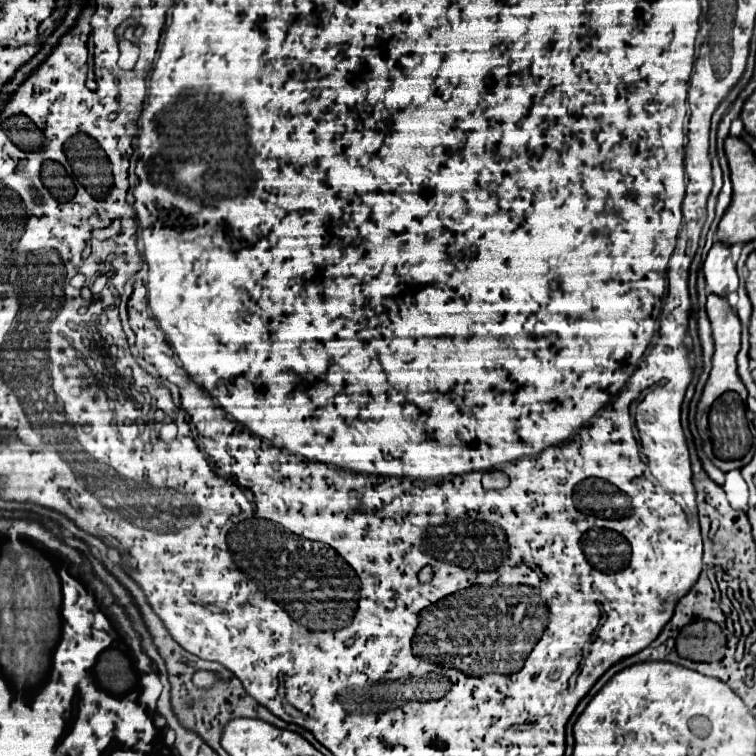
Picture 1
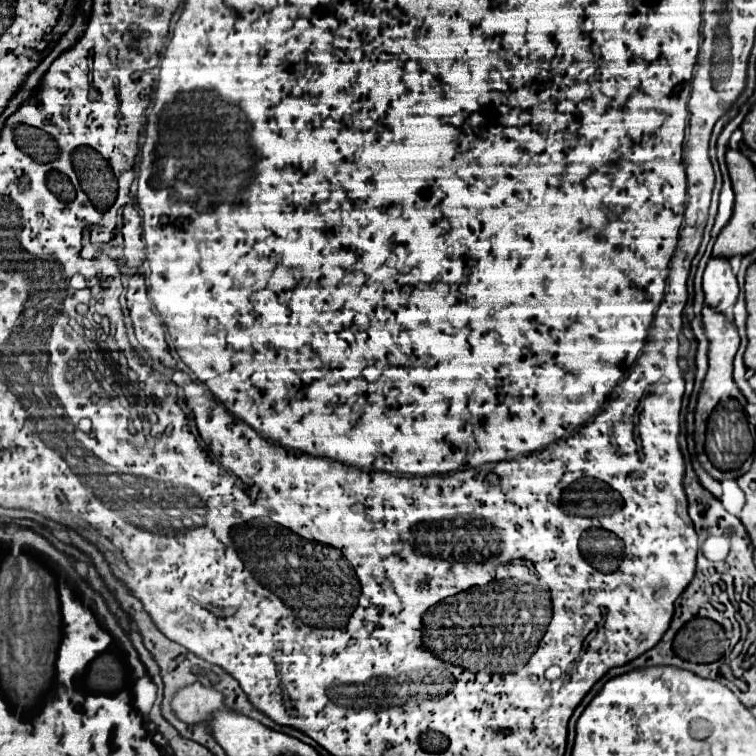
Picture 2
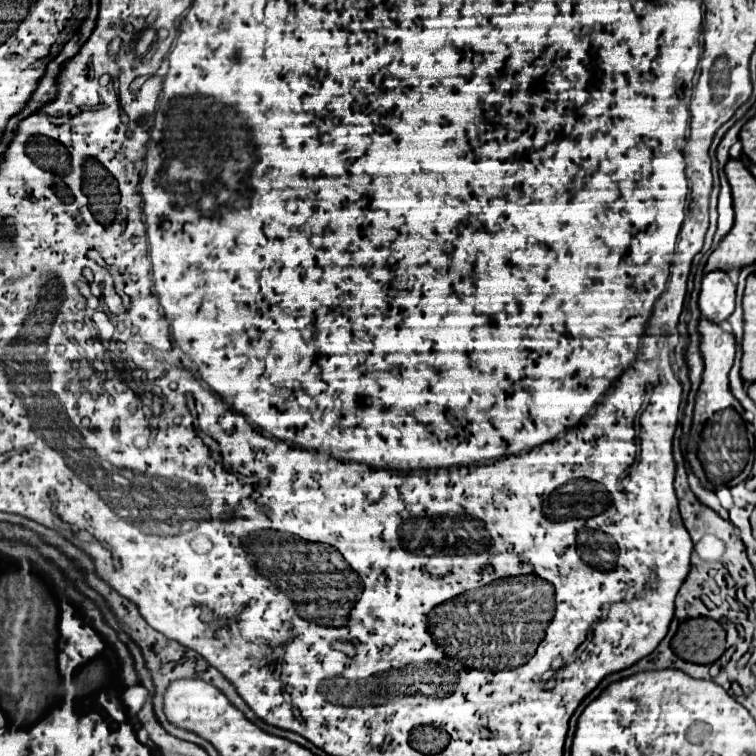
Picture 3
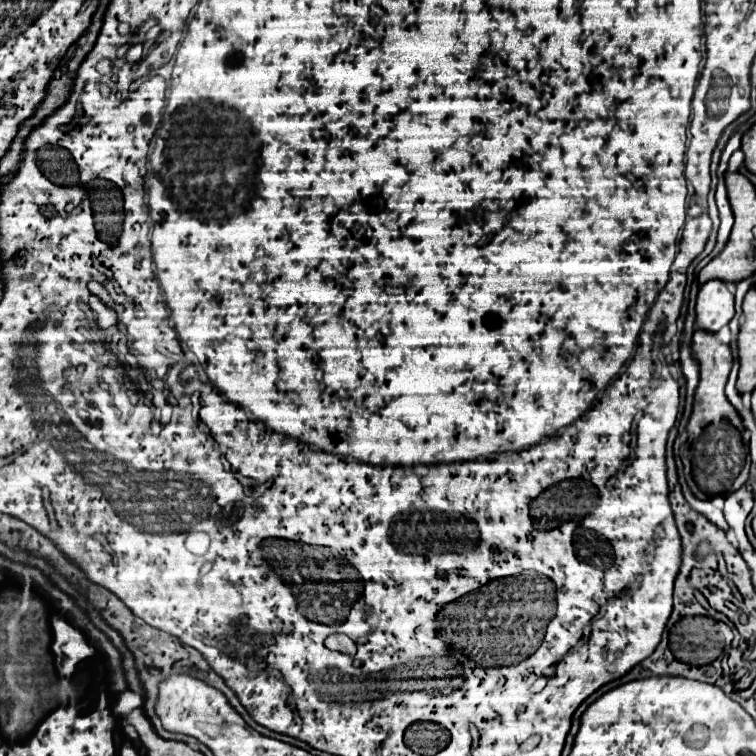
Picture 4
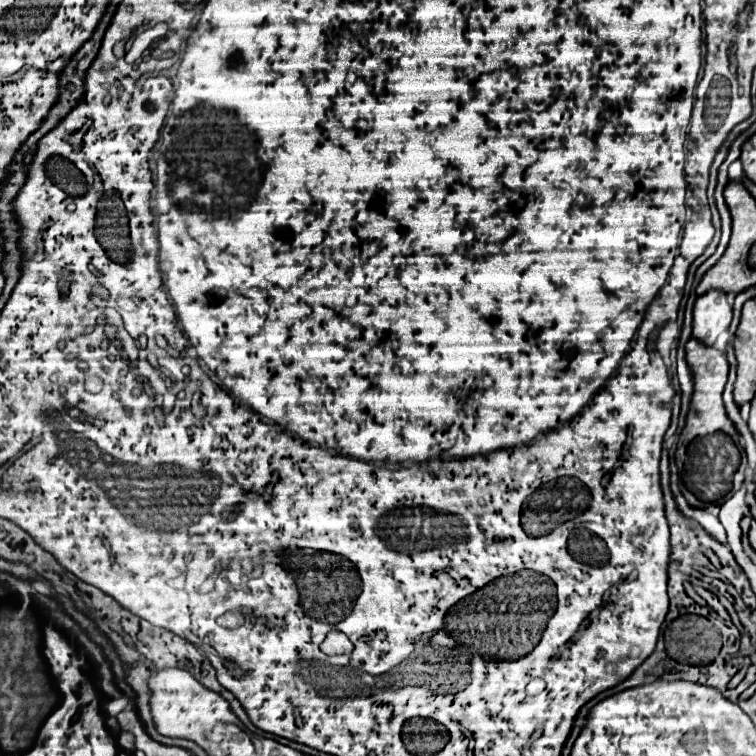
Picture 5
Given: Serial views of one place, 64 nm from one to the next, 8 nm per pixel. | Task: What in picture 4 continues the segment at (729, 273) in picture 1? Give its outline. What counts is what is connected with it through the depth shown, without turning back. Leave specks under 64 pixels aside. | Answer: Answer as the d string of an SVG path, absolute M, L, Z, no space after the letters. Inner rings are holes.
M720 280L706 282L698 292L696 328L716 334L734 316L734 296Z

